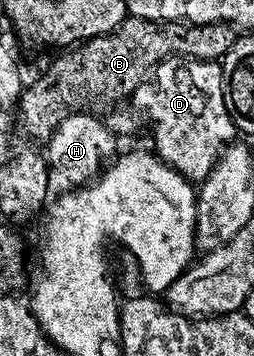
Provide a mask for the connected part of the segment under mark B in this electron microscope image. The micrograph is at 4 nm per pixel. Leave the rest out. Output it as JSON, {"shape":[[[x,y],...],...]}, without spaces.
{"shape":[[[127,16],[110,33],[103,36],[90,37],[69,51],[62,51],[58,58],[47,67],[34,82],[23,88],[20,98],[22,114],[16,117],[16,125],[34,141],[45,143],[56,131],[56,127],[72,111],[81,110],[89,101],[122,101],[129,98],[139,86],[151,76],[155,66],[169,57],[188,57],[195,61],[218,61],[234,45],[236,33],[231,26],[191,25],[189,21],[153,21],[143,17]]]}

